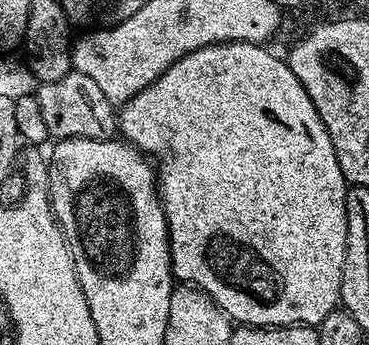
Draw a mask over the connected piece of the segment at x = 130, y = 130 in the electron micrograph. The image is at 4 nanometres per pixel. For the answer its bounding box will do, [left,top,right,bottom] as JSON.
[119,40,347,328]

